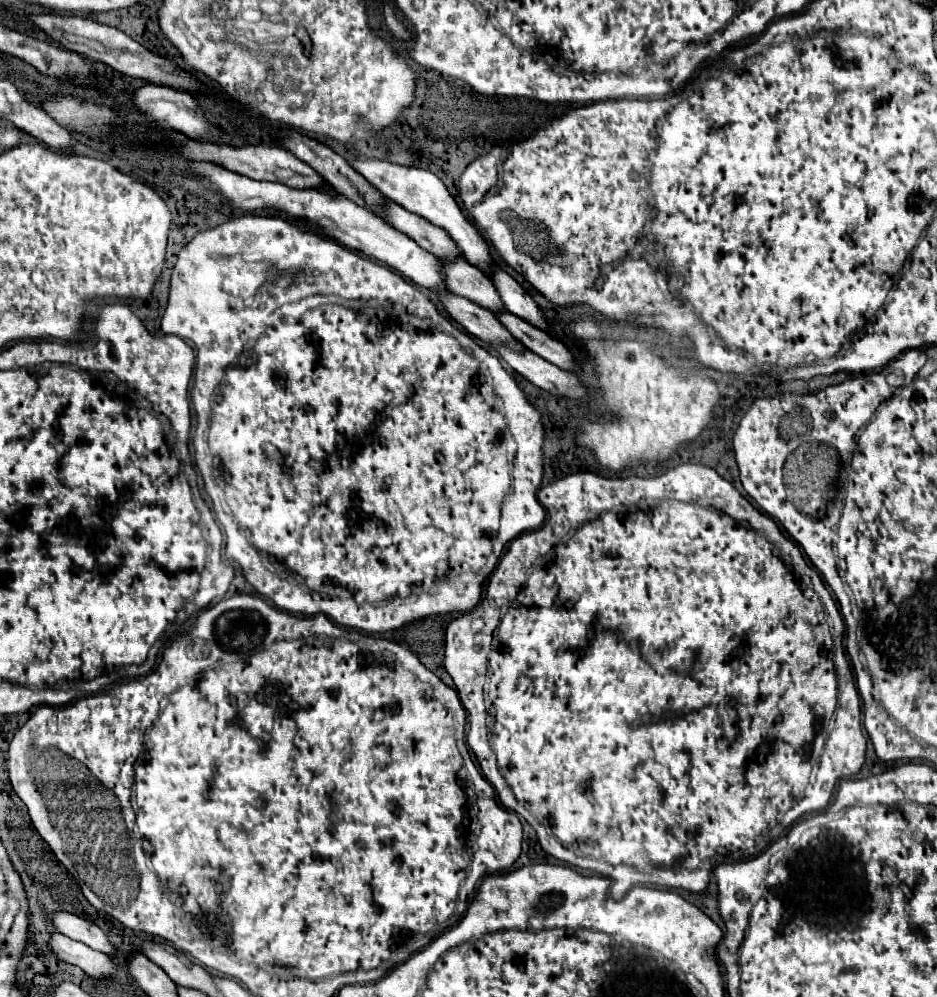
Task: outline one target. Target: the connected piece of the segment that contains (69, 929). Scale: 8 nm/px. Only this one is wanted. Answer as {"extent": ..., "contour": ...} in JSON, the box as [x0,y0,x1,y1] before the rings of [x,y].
{"extent":[52,910,114,954],"contour":[[[58,910],[52,914],[52,924],[58,932],[62,932],[64,936],[72,938],[72,940],[78,940],[94,950],[100,950],[104,954],[112,954],[114,952],[114,946],[108,942],[106,934],[90,920],[84,920],[76,914],[70,914],[70,912],[64,912],[64,910]]]}

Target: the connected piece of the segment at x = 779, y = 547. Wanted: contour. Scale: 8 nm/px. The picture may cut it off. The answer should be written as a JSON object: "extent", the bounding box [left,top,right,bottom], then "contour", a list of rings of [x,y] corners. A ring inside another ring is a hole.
{"extent":[444,464,866,894],"contour":[[[680,464],[656,478],[604,478],[594,472],[574,472],[544,486],[538,492],[538,500],[546,508],[546,520],[534,534],[552,534],[552,544],[558,544],[570,530],[578,528],[578,532],[570,532],[554,552],[546,552],[546,556],[534,564],[534,572],[530,572],[530,580],[526,580],[522,592],[518,592],[520,586],[514,584],[488,584],[486,596],[470,612],[454,618],[446,628],[444,668],[452,676],[468,712],[468,746],[476,754],[482,774],[496,788],[500,802],[534,826],[541,848],[550,856],[577,869],[610,876],[614,884],[618,882],[618,886],[622,886],[622,894],[634,884],[662,884],[688,892],[702,892],[708,886],[714,866],[758,854],[758,838],[766,838],[766,828],[776,828],[782,822],[786,822],[788,828],[800,816],[824,810],[830,804],[838,780],[852,776],[862,768],[866,738],[860,722],[860,696],[840,644],[844,632],[842,614],[816,570],[806,564],[798,546],[780,532],[770,516],[754,508],[728,480],[708,466]],[[486,710],[490,712],[490,742]],[[824,731],[831,733],[824,742],[820,758],[816,740]]]}

